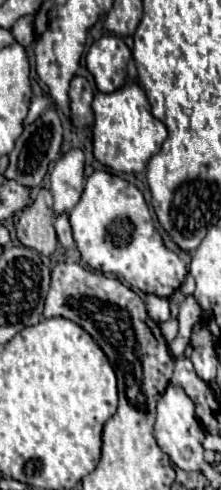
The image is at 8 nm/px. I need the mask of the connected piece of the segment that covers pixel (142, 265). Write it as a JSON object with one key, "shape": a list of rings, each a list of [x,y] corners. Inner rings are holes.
{"shape":[[[94,171],[84,185],[84,193],[80,197],[80,203],[68,213],[72,233],[76,247],[82,255],[82,261],[88,263],[92,269],[102,273],[114,273],[120,275],[124,281],[130,283],[130,287],[140,289],[142,293],[152,293],[158,297],[170,297],[186,277],[186,263],[164,245],[162,235],[154,227],[150,209],[144,201],[144,195],[126,179],[114,177],[106,171]],[[126,217],[134,225],[132,239],[126,247],[114,247],[106,239],[106,229],[114,219]]]}

